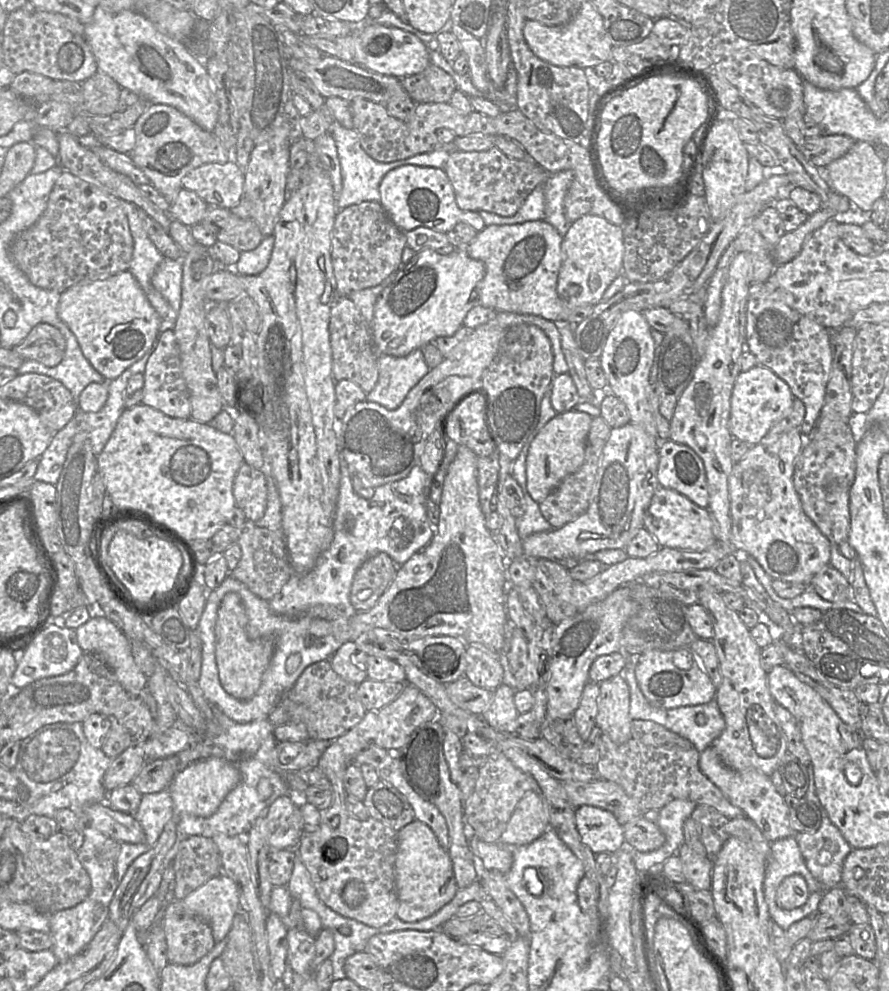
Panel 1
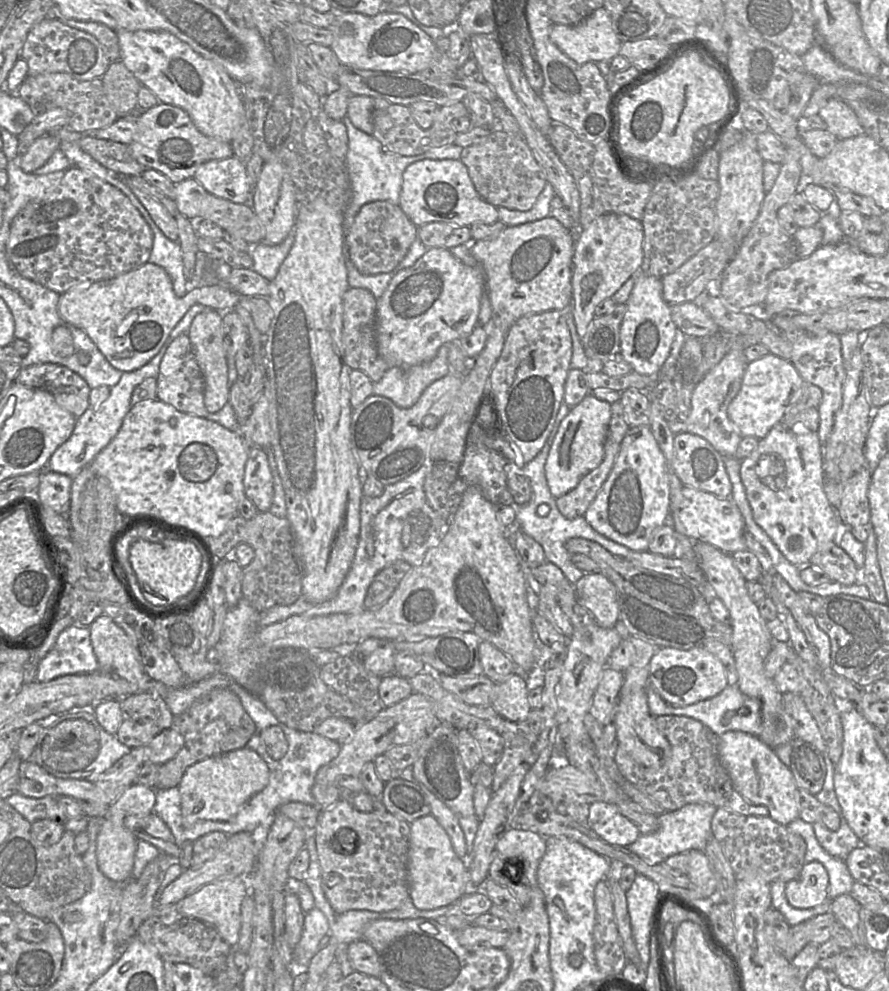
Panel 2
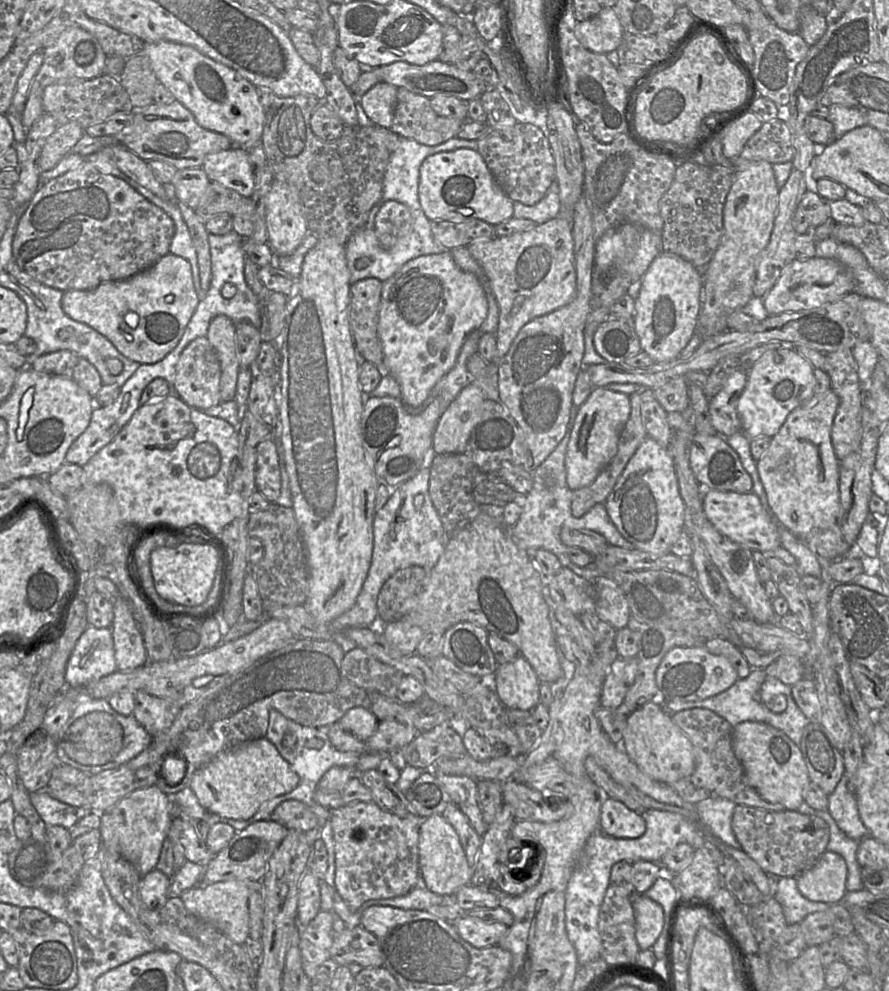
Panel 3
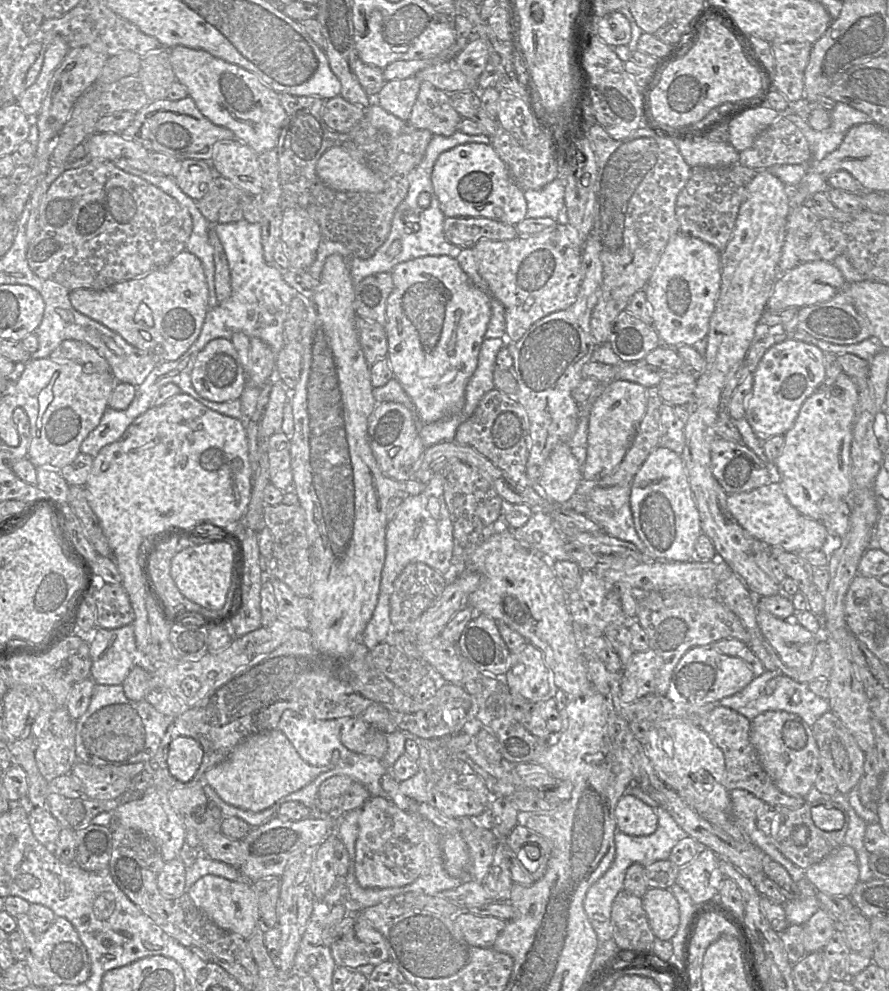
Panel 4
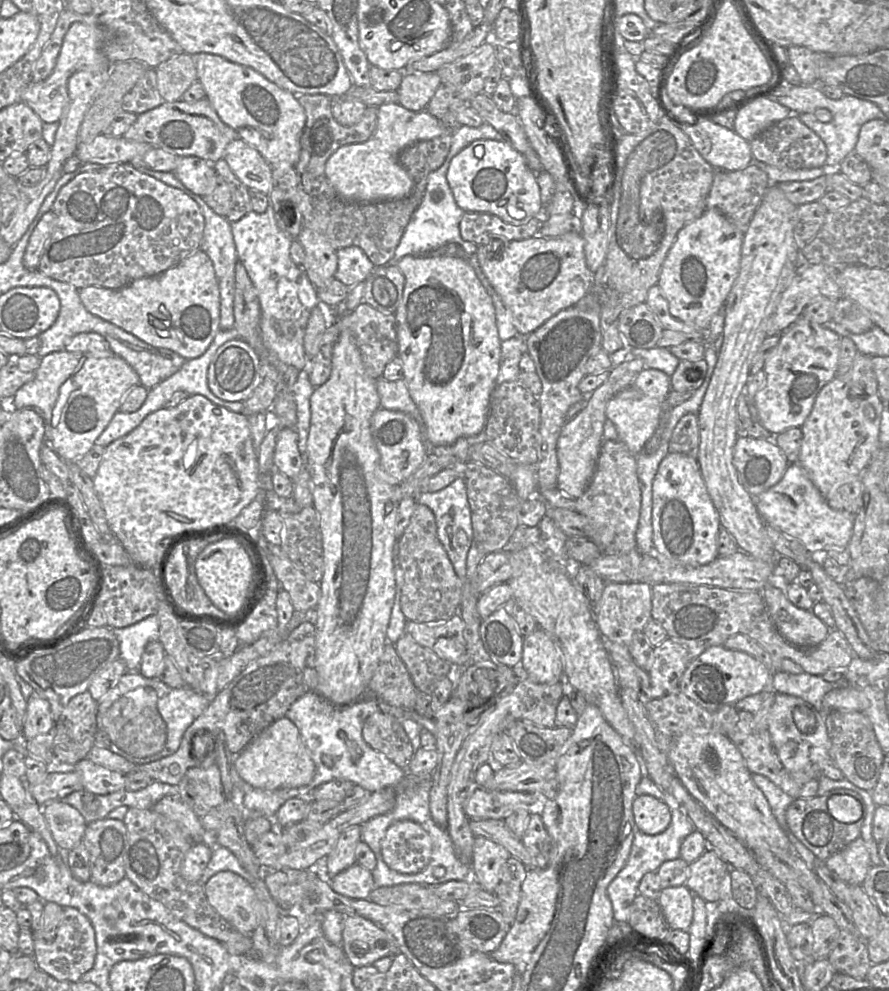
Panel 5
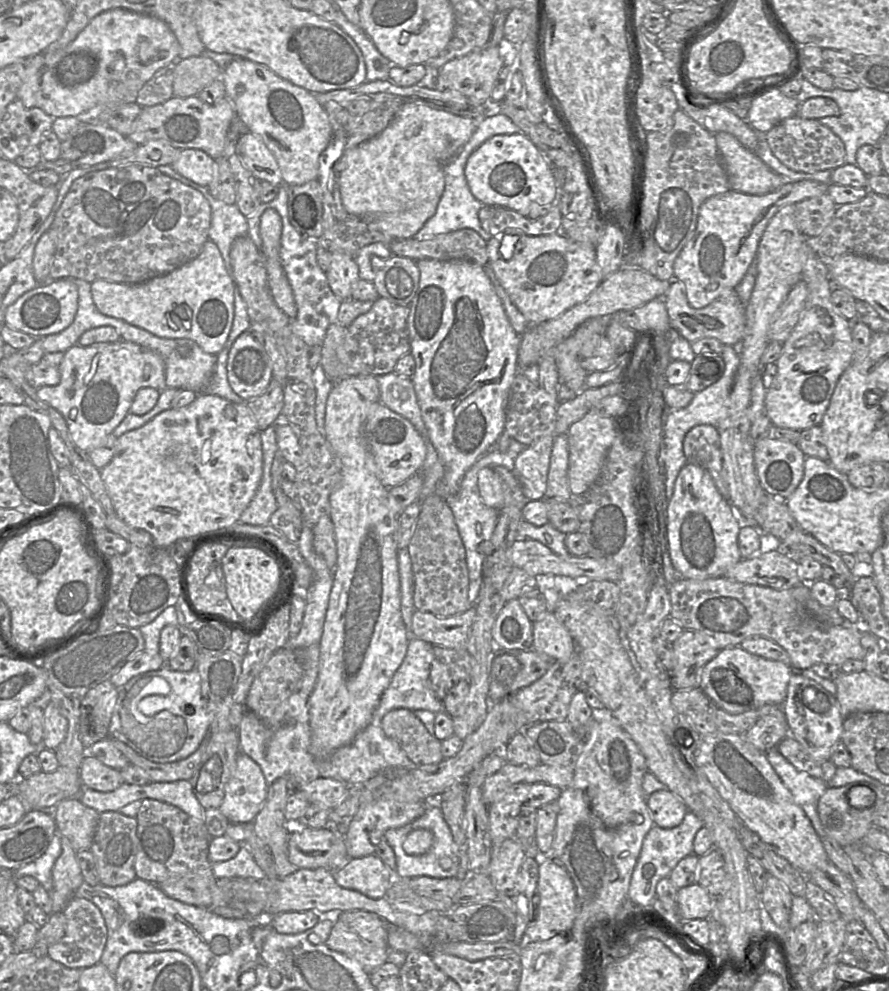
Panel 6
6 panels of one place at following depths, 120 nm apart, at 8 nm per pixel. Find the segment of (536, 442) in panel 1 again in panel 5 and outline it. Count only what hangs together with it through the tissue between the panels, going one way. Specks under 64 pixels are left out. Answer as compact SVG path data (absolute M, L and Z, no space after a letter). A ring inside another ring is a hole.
M644 369L637 375L631 386L640 390L642 396L638 399L628 399L615 395L608 401L605 414L607 420L615 426L618 440L622 441L631 453L637 455L659 425L662 402L671 391L670 376L661 370Z

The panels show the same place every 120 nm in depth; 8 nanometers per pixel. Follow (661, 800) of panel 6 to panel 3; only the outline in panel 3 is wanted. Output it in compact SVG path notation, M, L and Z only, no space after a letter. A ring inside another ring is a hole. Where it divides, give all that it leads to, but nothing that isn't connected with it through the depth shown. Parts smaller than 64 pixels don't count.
M608 798L601 807L600 830L615 838L638 838L646 830L642 814L629 809L623 802Z

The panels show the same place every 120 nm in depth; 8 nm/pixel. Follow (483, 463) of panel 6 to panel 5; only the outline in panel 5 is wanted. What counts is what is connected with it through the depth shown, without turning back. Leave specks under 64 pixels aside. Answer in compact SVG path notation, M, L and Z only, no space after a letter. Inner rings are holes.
M458 478L447 487L436 492L421 492L415 496L418 504L429 507L436 519L437 537L447 552L454 570L464 584L470 584L466 576L467 554L471 546L473 528L471 512L467 499L466 483L463 478Z

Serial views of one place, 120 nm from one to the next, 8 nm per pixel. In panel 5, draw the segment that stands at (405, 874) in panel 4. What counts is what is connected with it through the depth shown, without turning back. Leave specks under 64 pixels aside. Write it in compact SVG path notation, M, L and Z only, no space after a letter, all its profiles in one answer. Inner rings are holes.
M411 820L396 821L387 829L380 844L387 866L403 874L422 871L429 862L432 841L427 831Z

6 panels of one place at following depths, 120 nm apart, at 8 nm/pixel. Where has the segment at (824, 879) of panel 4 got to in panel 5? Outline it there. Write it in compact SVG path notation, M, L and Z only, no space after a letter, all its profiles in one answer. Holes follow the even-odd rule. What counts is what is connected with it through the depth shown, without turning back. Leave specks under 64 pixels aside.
M860 837L823 864L836 878L854 885L862 885L872 867L869 852Z

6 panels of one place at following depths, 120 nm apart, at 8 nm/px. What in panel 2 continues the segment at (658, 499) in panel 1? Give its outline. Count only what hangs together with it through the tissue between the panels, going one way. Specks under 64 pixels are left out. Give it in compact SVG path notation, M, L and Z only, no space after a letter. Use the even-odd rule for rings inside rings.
M683 487L681 493L674 495L671 489L671 514L667 524L670 524L677 534L693 541L709 543L729 554L746 550L745 521L739 507L730 497L720 498L690 487Z

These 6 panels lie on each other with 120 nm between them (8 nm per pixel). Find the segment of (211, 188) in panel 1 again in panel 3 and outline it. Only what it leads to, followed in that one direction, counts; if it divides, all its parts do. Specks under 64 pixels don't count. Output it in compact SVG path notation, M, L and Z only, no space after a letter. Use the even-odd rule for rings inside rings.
M233 146L209 154L204 159L202 168L211 182L217 182L244 197L251 198L255 177L246 149Z

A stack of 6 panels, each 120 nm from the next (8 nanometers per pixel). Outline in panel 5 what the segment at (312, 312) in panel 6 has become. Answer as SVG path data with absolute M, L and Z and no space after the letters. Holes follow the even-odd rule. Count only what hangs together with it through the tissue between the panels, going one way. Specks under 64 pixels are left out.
M272 207L258 214L250 212L235 223L231 223L231 231L236 247L237 259L244 266L258 296L260 317L258 329L262 342L268 351L282 363L303 370L306 364L304 350L305 330L311 311L321 302L317 288L313 286L302 267L297 266L290 257L290 247L293 238L283 232L276 223Z

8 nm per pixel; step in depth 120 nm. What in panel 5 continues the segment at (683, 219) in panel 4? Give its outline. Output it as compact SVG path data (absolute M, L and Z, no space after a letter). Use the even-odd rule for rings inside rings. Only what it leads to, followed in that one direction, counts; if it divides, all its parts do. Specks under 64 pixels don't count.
M752 164L742 170L715 170L706 198L706 209L718 209L739 230L745 232L769 186L770 179L767 174Z

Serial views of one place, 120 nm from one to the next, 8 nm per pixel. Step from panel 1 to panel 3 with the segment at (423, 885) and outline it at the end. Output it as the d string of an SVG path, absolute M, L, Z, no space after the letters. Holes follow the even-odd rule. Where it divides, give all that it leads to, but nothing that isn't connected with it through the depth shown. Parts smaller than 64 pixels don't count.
M433 814L421 820L419 826L418 854L420 877L430 891L438 895L454 895L461 887L470 884L473 868L467 861L457 832L442 815Z

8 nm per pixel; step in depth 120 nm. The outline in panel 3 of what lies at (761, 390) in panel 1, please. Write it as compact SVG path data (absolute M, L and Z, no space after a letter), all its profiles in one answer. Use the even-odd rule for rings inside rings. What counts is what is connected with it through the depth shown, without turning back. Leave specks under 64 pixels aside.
M780 347L765 352L748 371L748 381L737 411L743 431L750 439L773 437L797 407L813 391L814 367L794 349Z

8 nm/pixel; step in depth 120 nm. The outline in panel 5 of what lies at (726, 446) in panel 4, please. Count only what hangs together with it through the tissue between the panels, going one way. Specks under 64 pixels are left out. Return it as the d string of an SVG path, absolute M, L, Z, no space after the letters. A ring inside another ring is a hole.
M738 437L733 464L742 486L757 496L782 479L790 462L774 440Z

